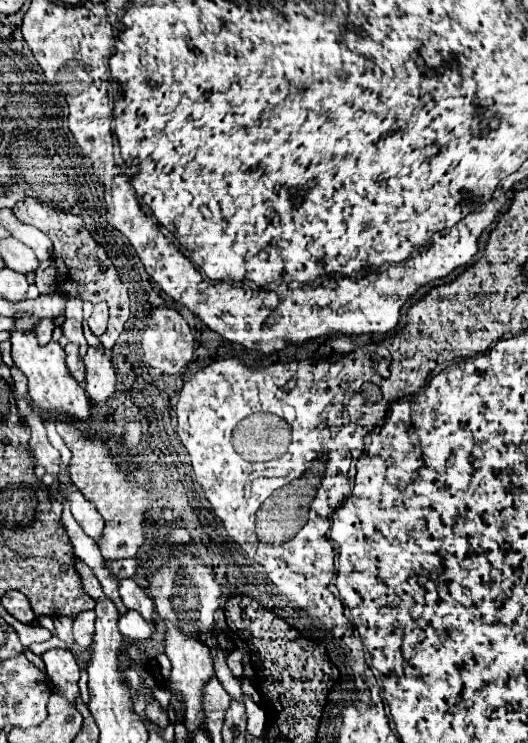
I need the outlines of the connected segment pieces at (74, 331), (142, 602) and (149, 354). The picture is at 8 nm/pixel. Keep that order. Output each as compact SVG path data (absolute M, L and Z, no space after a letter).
M66 318L66 322L62 324L62 332L70 342L80 346L80 356L84 356L86 350L88 350L88 344L86 344L86 338L84 338L84 332L82 332L82 322Z
M126 578L120 582L120 596L128 610L136 610L136 612L140 612L140 616L144 616L144 620L152 622L154 602L152 602L152 598L148 598L144 594L144 590L132 578Z
M156 308L150 316L150 324L142 334L142 346L144 346L144 360L164 372L164 374L178 374L182 368L188 366L194 352L194 336L186 324L186 320L172 308Z

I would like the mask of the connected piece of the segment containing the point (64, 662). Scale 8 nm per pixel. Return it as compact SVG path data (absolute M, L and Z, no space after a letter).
M52 648L42 654L42 660L48 670L48 680L54 686L54 692L68 698L70 704L74 704L78 696L78 678L80 668L72 656L70 650Z

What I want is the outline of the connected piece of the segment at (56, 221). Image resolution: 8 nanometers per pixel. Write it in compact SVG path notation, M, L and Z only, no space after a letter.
M32 196L20 200L14 206L14 216L20 222L32 224L36 228L40 228L54 244L54 262L58 264L58 288L64 296L68 298L82 298L82 300L90 300L92 304L96 302L106 302L110 308L110 318L108 318L108 330L106 334L100 336L100 342L104 348L112 350L112 346L116 344L120 332L124 330L126 320L130 318L130 298L128 298L128 290L122 284L116 266L112 264L112 260L108 258L106 250L90 236L90 232L84 228L84 222L80 216L74 214L66 214L60 212L56 208L52 208L50 204L44 204Z

